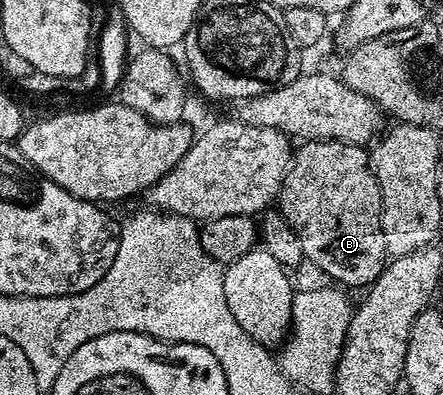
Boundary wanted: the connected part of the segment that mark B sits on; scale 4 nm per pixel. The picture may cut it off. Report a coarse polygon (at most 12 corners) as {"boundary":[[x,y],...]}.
{"boundary":[[294,152],[277,196],[306,262],[344,288],[389,259],[368,152]]}

